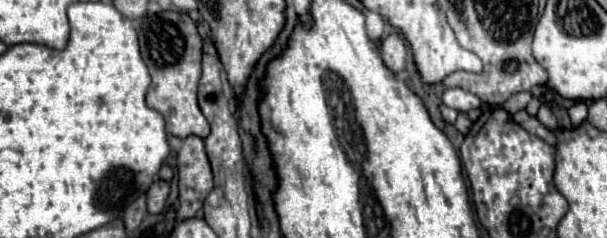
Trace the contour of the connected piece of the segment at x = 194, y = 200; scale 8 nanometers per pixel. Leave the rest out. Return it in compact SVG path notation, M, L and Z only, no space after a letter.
M188 136L178 152L178 192L178 222L192 218L212 192L210 162L204 152L204 140L198 136Z

